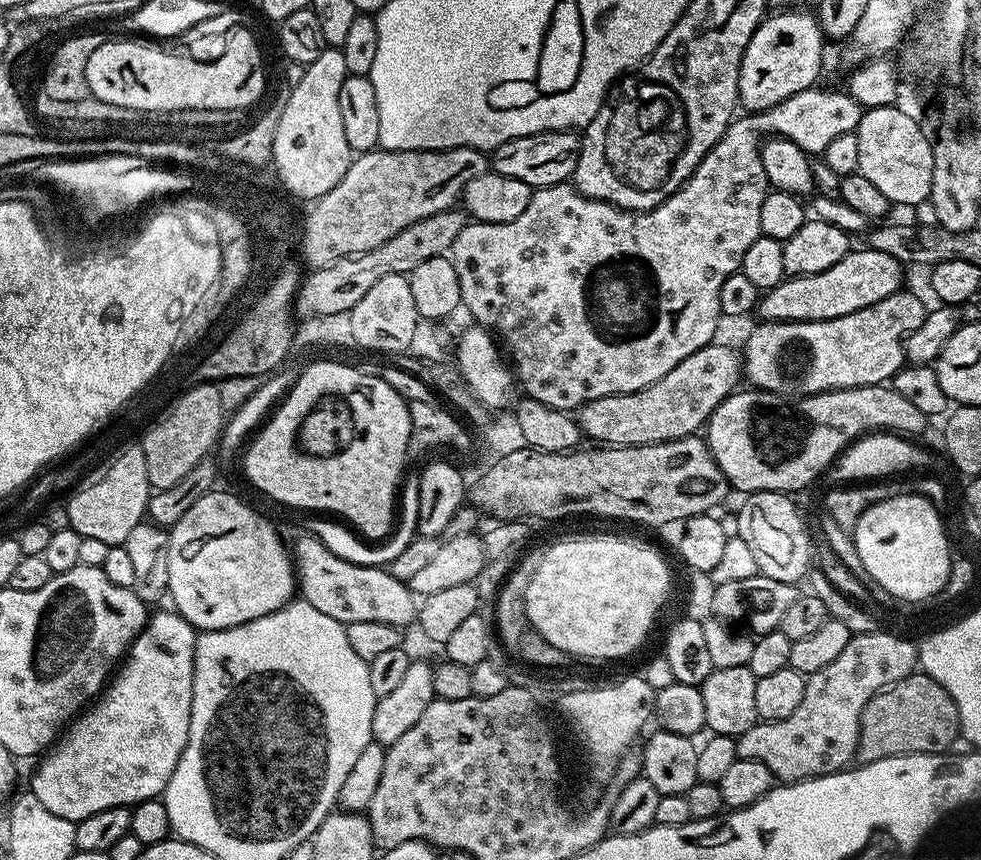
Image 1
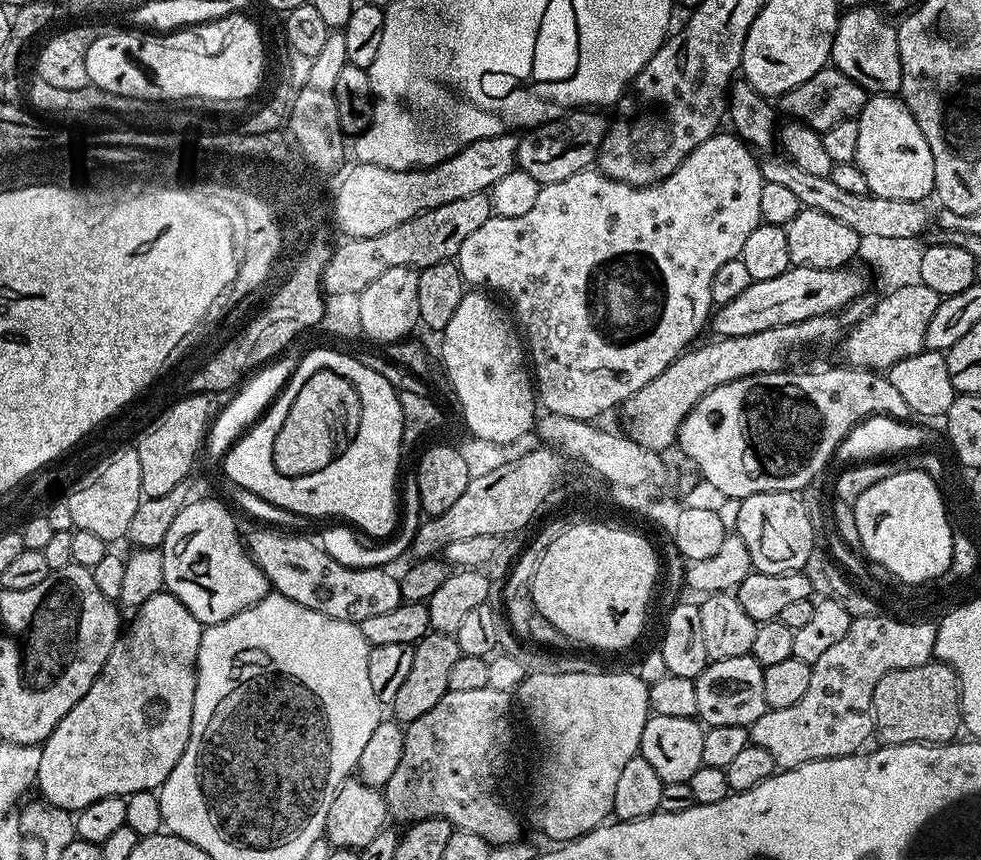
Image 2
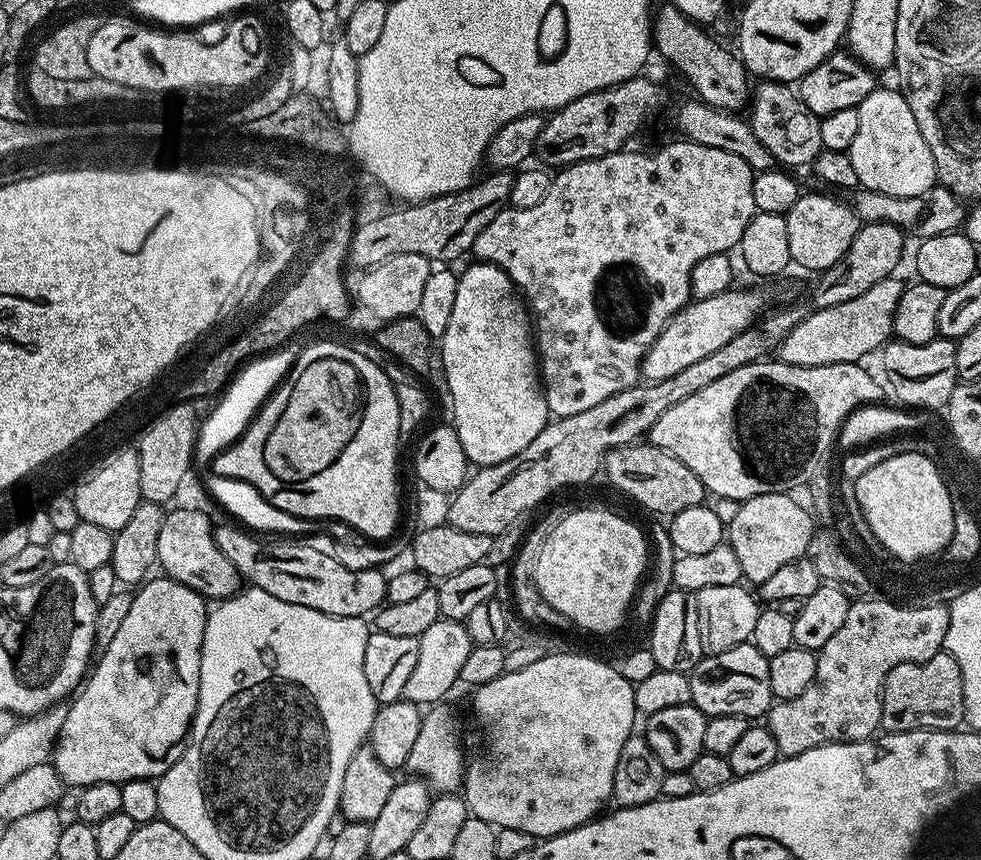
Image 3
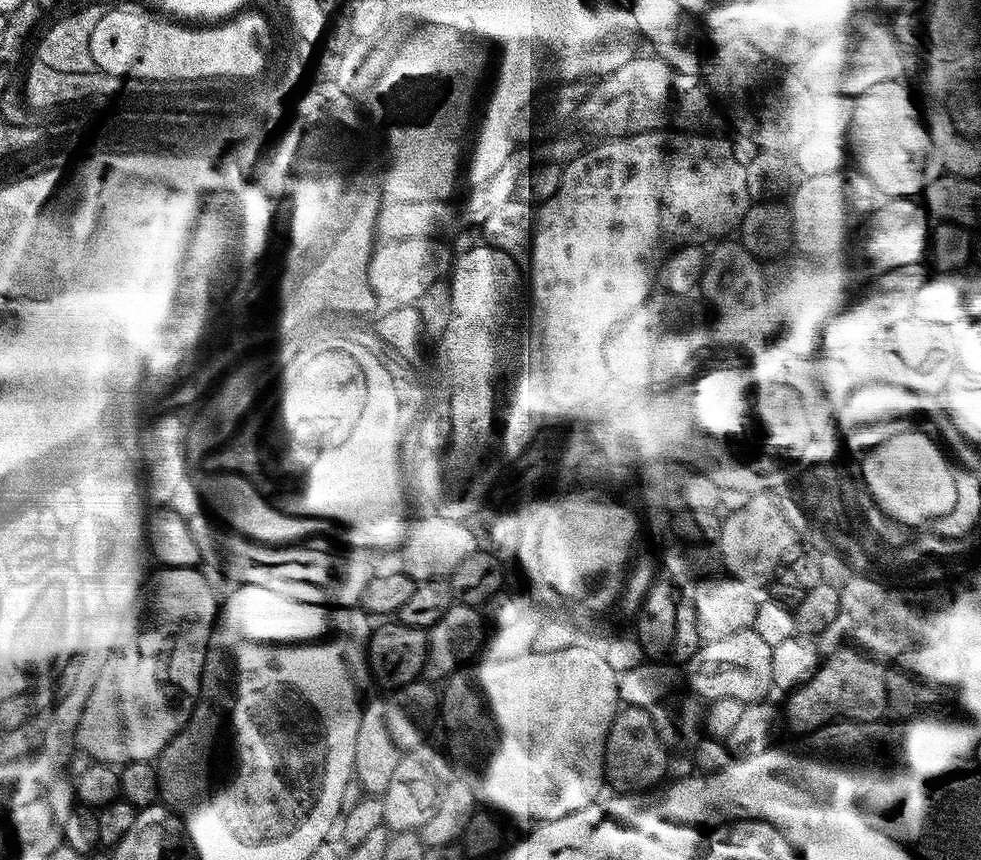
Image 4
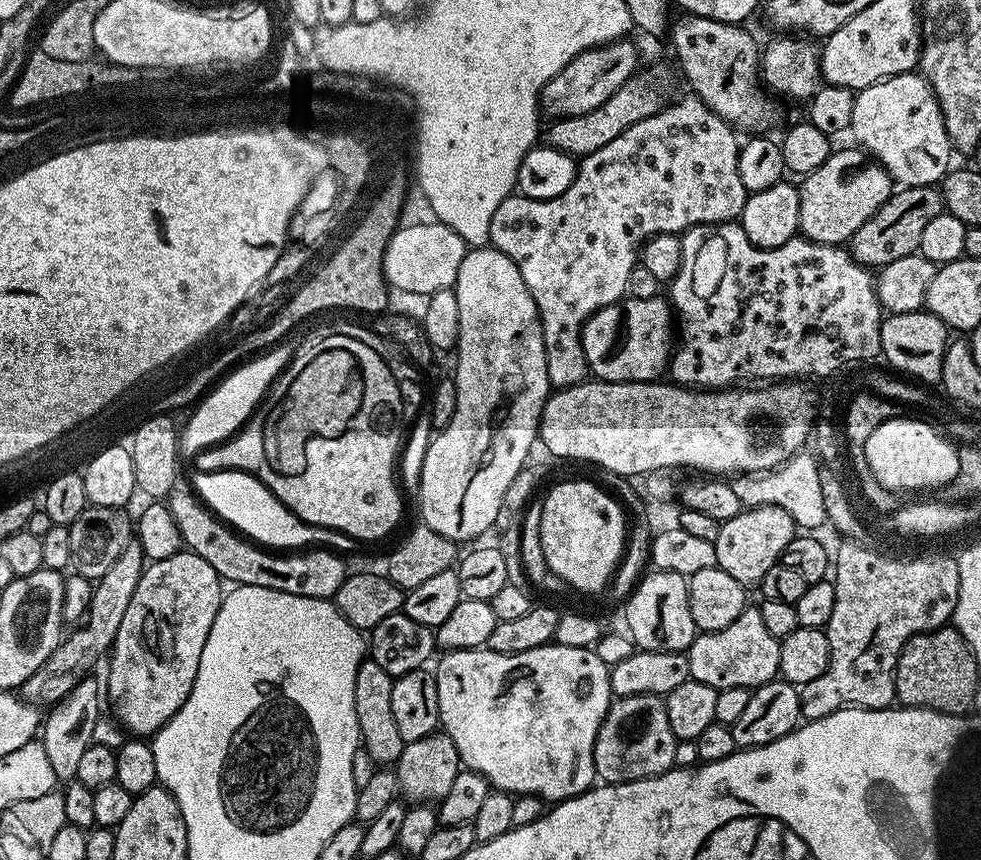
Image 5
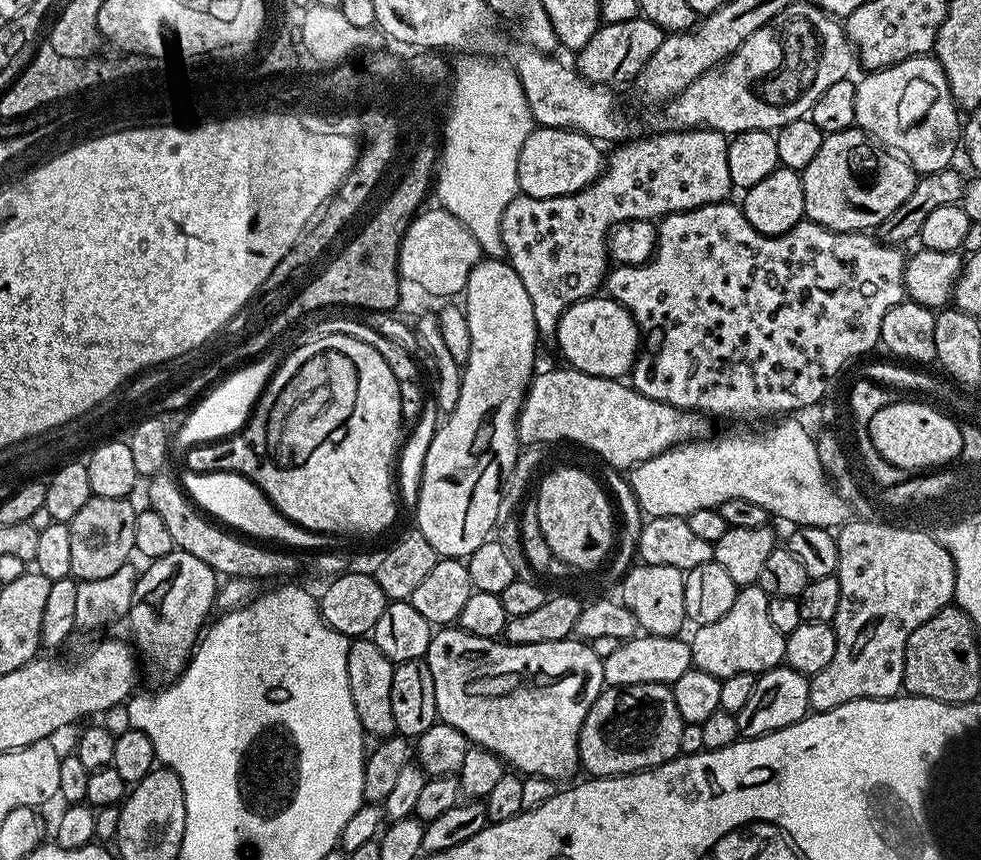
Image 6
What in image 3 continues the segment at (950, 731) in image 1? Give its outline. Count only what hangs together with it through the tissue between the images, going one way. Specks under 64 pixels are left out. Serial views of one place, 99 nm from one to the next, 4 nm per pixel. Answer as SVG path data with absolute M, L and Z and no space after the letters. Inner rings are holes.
M941 650L926 662L902 662L886 674L880 719L885 733L950 732L964 723L962 670L948 651Z

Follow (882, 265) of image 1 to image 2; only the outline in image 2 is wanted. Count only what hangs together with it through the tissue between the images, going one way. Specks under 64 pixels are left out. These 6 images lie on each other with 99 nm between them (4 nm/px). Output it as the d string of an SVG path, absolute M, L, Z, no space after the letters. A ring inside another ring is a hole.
M789 266L778 278L754 280L734 302L719 305L714 312L717 337L762 334L762 330L774 330L790 326L794 322L806 322L806 318L818 318L843 313L848 305L859 300L869 291L868 280L856 269L845 266L834 270L814 270Z

